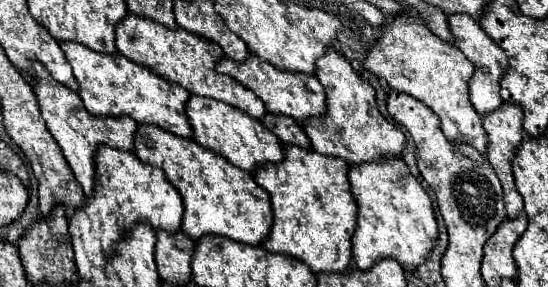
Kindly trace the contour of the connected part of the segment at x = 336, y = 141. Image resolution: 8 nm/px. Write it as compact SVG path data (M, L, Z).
M328 49L328 53L316 61L316 79L326 93L326 113L320 119L312 119L312 123L304 123L304 131L314 151L342 157L348 163L366 163L402 155L406 143L404 133L380 115L372 85L362 81L340 51Z

